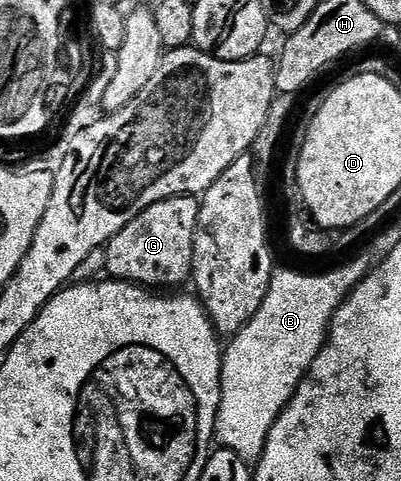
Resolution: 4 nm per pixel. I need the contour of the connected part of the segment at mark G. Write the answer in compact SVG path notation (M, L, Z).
M190 195L163 199L147 207L104 247L107 274L111 278L138 283L149 289L176 287L184 282L187 284L192 277L199 212L200 199Z

